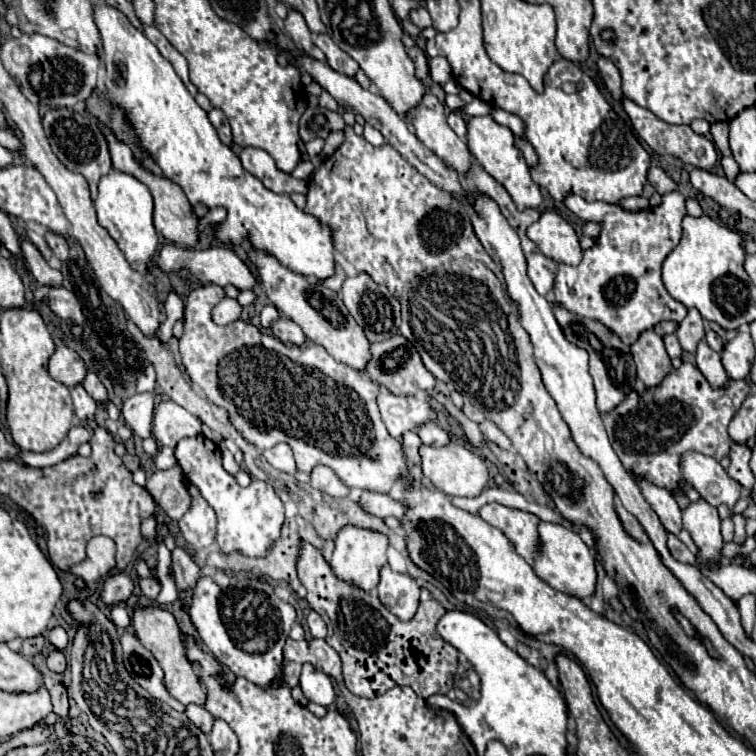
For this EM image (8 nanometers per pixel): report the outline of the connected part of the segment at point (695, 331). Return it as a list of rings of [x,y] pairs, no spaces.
[[[688,308],[686,318],[678,324],[676,338],[680,340],[680,346],[684,352],[692,352],[698,344],[698,340],[704,338],[704,320],[696,308]]]

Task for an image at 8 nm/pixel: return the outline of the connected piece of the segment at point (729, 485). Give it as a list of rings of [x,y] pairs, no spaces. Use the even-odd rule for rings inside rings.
[[[688,452],[682,456],[682,474],[710,506],[728,504],[732,508],[742,494],[742,486],[712,456]]]

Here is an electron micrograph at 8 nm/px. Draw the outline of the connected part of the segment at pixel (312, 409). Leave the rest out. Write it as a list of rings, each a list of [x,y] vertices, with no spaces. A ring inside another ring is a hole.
[[[216,284],[194,288],[186,298],[184,308],[184,334],[180,338],[182,364],[190,380],[200,386],[206,398],[224,408],[234,428],[252,444],[266,450],[278,442],[290,444],[296,466],[302,472],[310,472],[316,464],[330,466],[340,480],[350,488],[364,488],[372,492],[390,492],[390,488],[408,476],[406,456],[402,444],[392,438],[382,424],[376,396],[378,384],[372,382],[364,372],[358,372],[338,360],[334,360],[322,346],[310,344],[310,360],[306,346],[288,346],[276,336],[262,332],[252,322],[236,320],[220,326],[212,320],[214,306],[224,298],[224,290]]]

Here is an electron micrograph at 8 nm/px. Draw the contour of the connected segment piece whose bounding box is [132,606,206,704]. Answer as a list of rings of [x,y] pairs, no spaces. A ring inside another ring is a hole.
[[[148,606],[148,608],[134,608],[132,614],[132,626],[136,630],[138,640],[154,654],[158,664],[164,670],[164,684],[168,692],[180,700],[182,704],[204,704],[206,702],[206,692],[198,680],[198,676],[192,670],[192,664],[186,658],[186,648],[182,644],[182,634],[180,628],[174,620],[174,616],[160,608],[160,606]]]

